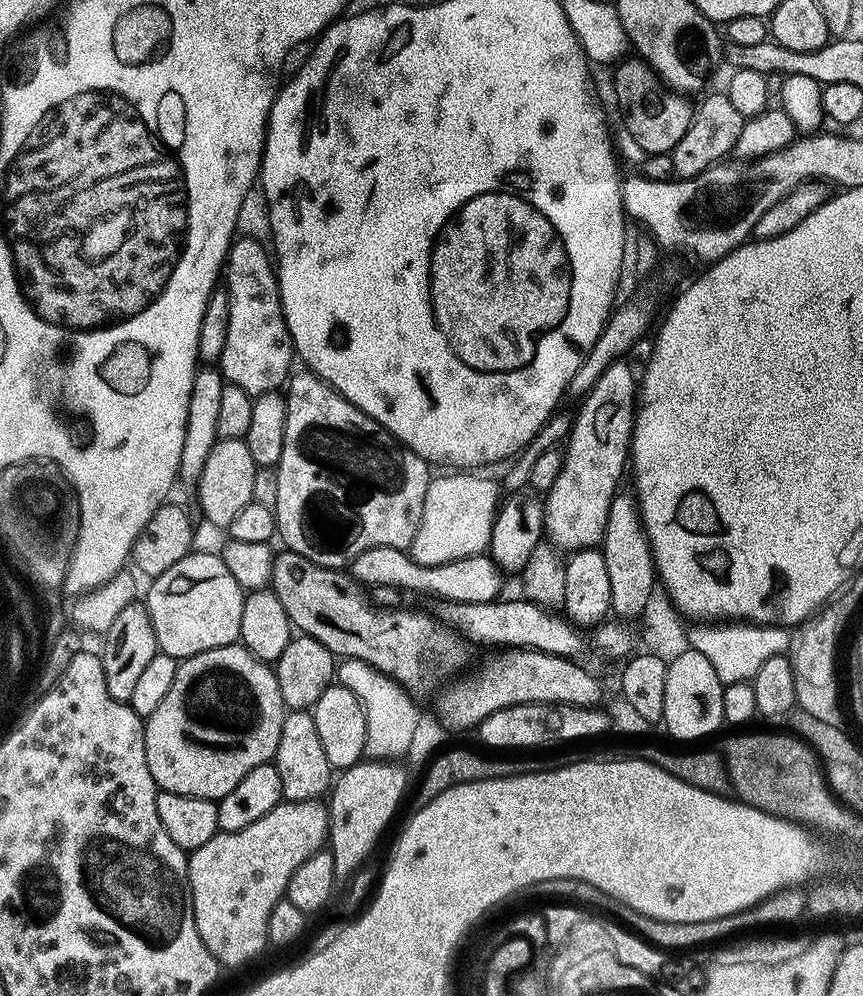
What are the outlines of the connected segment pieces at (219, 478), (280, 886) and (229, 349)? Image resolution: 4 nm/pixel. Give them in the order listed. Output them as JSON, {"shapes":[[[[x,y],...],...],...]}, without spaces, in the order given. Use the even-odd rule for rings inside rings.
{"shapes":[[[[217,439],[216,445],[206,458],[206,466],[202,466],[202,474],[194,485],[196,500],[200,503],[200,512],[220,530],[227,529],[230,522],[238,515],[242,506],[253,503],[256,492],[256,472],[258,466],[254,458],[250,458],[250,446],[245,440]]],[[[284,800],[276,804],[274,810],[262,814],[262,818],[258,818],[258,822],[250,822],[250,826],[246,826],[242,830],[234,830],[233,832],[219,831],[214,838],[210,838],[210,842],[206,842],[206,846],[198,846],[190,853],[188,856],[188,886],[192,890],[194,922],[198,926],[198,934],[202,938],[202,942],[206,942],[206,950],[210,950],[210,954],[214,954],[214,958],[220,965],[225,969],[240,968],[243,964],[250,963],[263,948],[267,949],[269,947],[268,923],[270,922],[270,910],[274,910],[274,906],[278,901],[285,899],[285,892],[291,875],[314,853],[325,847],[327,838],[328,809],[320,800]]],[[[233,239],[228,249],[226,267],[222,272],[223,279],[225,281],[228,279],[226,287],[230,298],[230,326],[226,330],[226,346],[218,361],[218,371],[227,383],[246,390],[253,398],[261,396],[264,392],[283,389],[293,371],[292,360],[294,361],[290,330],[284,321],[284,311],[280,301],[280,283],[276,281],[273,257],[269,249],[265,248],[256,240]]]]}

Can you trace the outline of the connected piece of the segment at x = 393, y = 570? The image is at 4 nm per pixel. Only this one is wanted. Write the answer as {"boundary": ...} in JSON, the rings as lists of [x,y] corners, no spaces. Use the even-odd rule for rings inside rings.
{"boundary":[[[382,546],[371,548],[350,565],[350,572],[364,586],[394,586],[409,592],[422,592],[426,596],[437,596],[437,601],[450,604],[488,604],[497,599],[500,592],[501,569],[491,555],[467,556],[461,560],[451,560],[438,566],[422,566],[412,559],[403,548]]]}

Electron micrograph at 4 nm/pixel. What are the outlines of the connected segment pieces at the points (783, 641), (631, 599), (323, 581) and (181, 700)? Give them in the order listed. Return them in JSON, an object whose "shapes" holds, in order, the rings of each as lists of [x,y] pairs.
{"shapes":[[[[700,622],[688,632],[688,640],[698,654],[706,654],[706,659],[714,666],[714,671],[723,684],[733,684],[747,680],[751,682],[761,666],[769,658],[783,656],[792,647],[792,632],[787,627],[774,624],[754,624],[751,622]]],[[[620,492],[613,496],[600,551],[606,559],[606,572],[610,579],[611,613],[620,620],[639,619],[658,577],[652,548],[640,520],[639,504],[631,493]]],[[[280,550],[275,553],[270,587],[276,593],[278,602],[282,602],[297,633],[322,642],[322,646],[326,646],[333,657],[358,659],[368,663],[412,694],[430,691],[436,684],[435,672],[454,672],[468,660],[469,645],[465,637],[433,613],[432,617],[428,612],[415,612],[408,606],[379,608],[372,603],[369,593],[347,571],[318,566],[297,552]]],[[[239,643],[185,656],[176,665],[174,682],[166,698],[162,698],[158,710],[144,720],[146,766],[150,766],[150,774],[159,791],[218,802],[230,794],[254,766],[262,766],[275,757],[285,715],[275,671]]]]}

